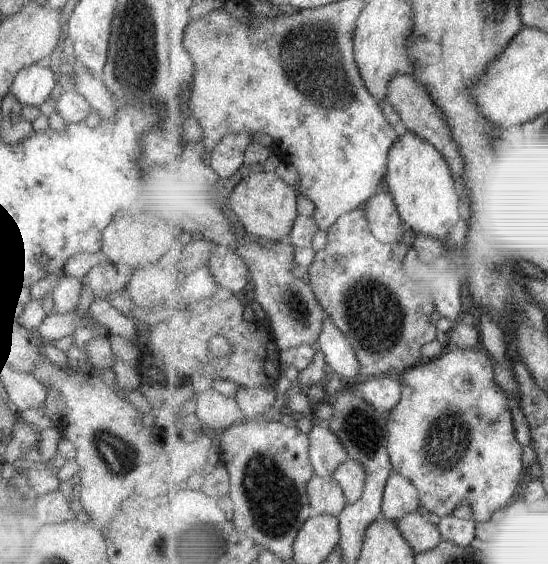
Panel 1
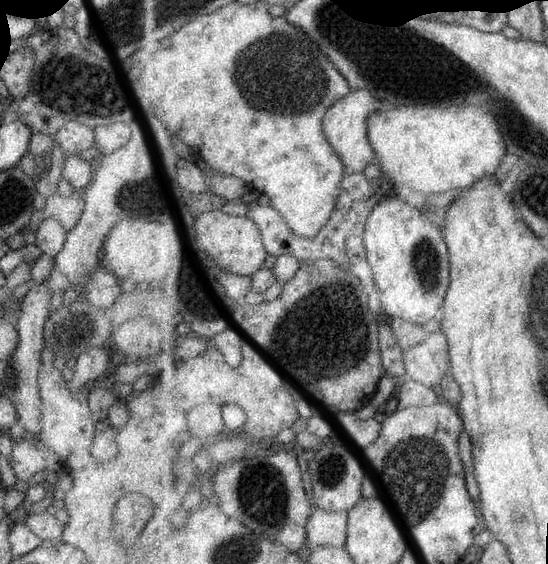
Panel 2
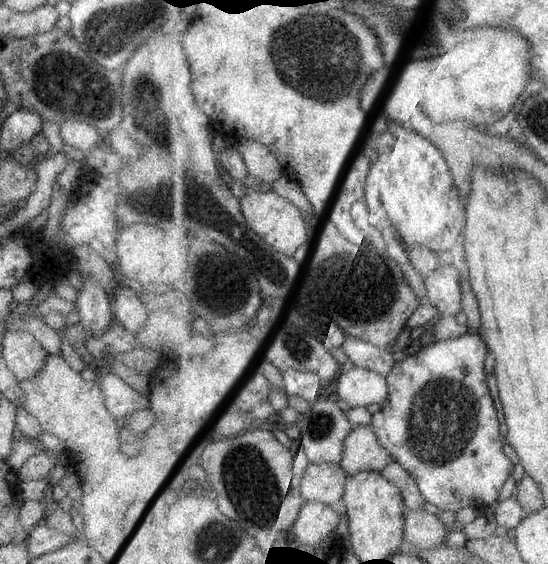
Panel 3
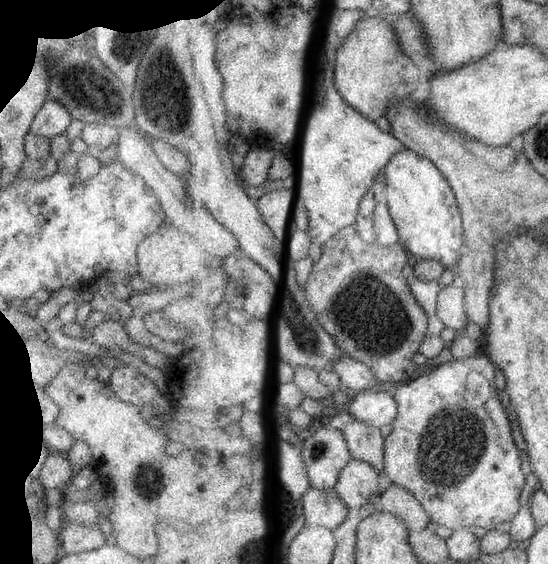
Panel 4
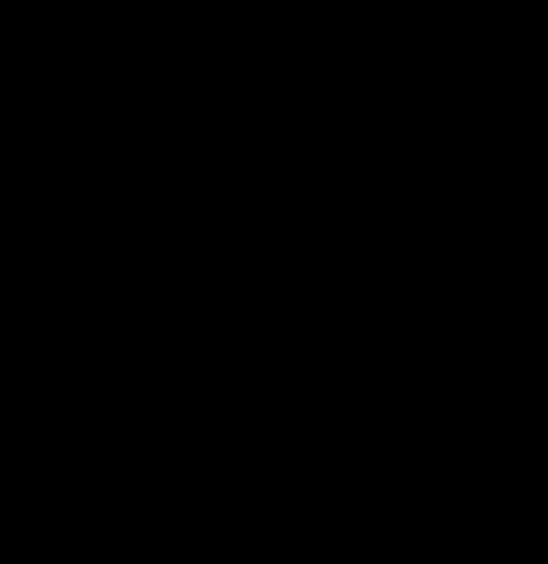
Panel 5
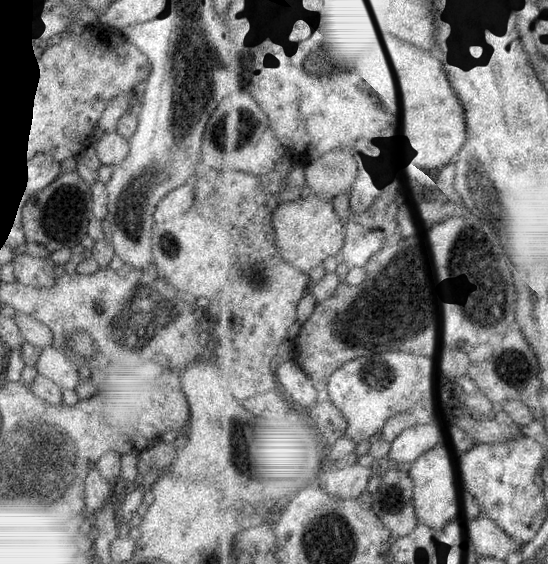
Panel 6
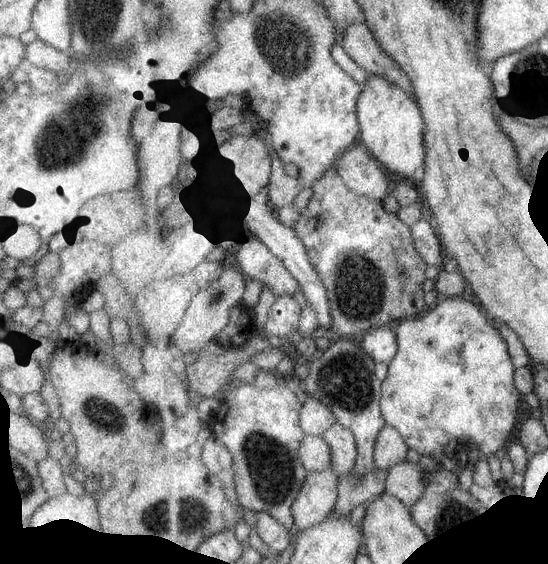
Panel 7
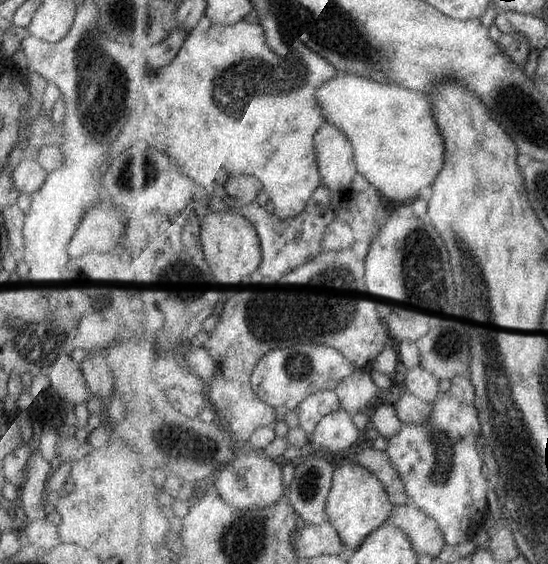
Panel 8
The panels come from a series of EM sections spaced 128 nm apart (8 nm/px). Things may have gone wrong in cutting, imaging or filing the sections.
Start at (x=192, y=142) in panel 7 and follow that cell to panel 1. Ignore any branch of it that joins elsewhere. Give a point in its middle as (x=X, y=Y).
(x=229, y=156)

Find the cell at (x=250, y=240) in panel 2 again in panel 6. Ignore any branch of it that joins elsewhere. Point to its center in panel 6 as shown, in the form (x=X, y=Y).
(x=310, y=233)

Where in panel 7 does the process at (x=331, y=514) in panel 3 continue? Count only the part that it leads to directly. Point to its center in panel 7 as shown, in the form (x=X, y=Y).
(x=320, y=492)

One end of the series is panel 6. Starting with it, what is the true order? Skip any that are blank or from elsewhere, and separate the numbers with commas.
6, 8, 2, 3, 4, 1, 7

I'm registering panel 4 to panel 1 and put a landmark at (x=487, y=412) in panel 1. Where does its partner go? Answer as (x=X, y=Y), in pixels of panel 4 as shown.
(x=494, y=419)

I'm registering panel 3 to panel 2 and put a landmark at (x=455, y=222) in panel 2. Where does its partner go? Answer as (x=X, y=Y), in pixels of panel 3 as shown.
(x=467, y=158)

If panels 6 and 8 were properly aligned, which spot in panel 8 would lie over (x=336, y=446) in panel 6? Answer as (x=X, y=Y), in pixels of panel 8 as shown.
(x=253, y=442)

